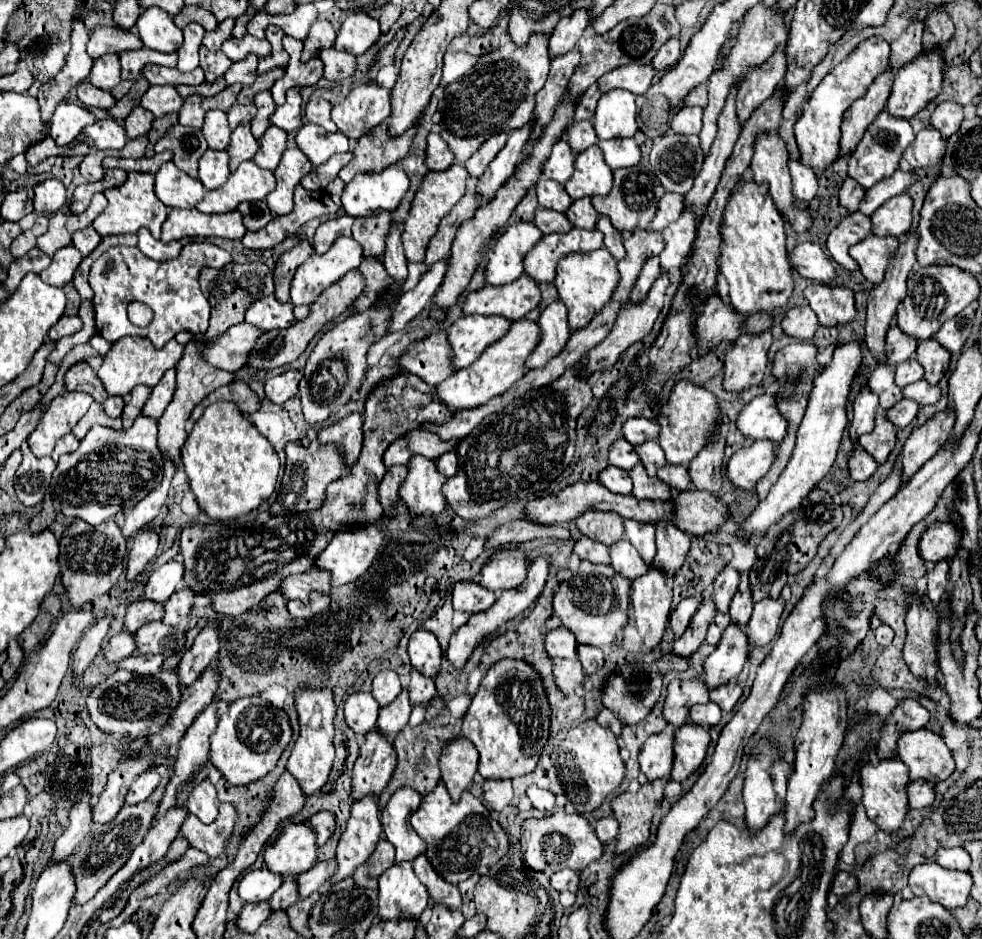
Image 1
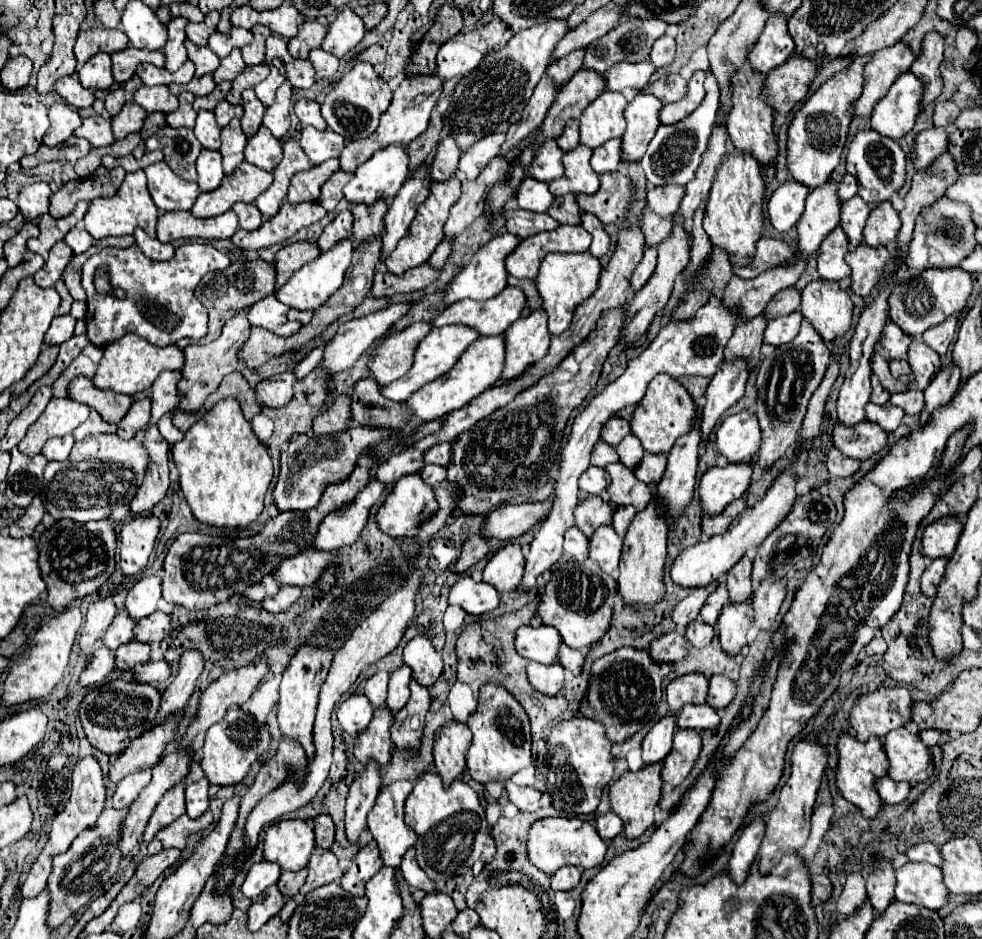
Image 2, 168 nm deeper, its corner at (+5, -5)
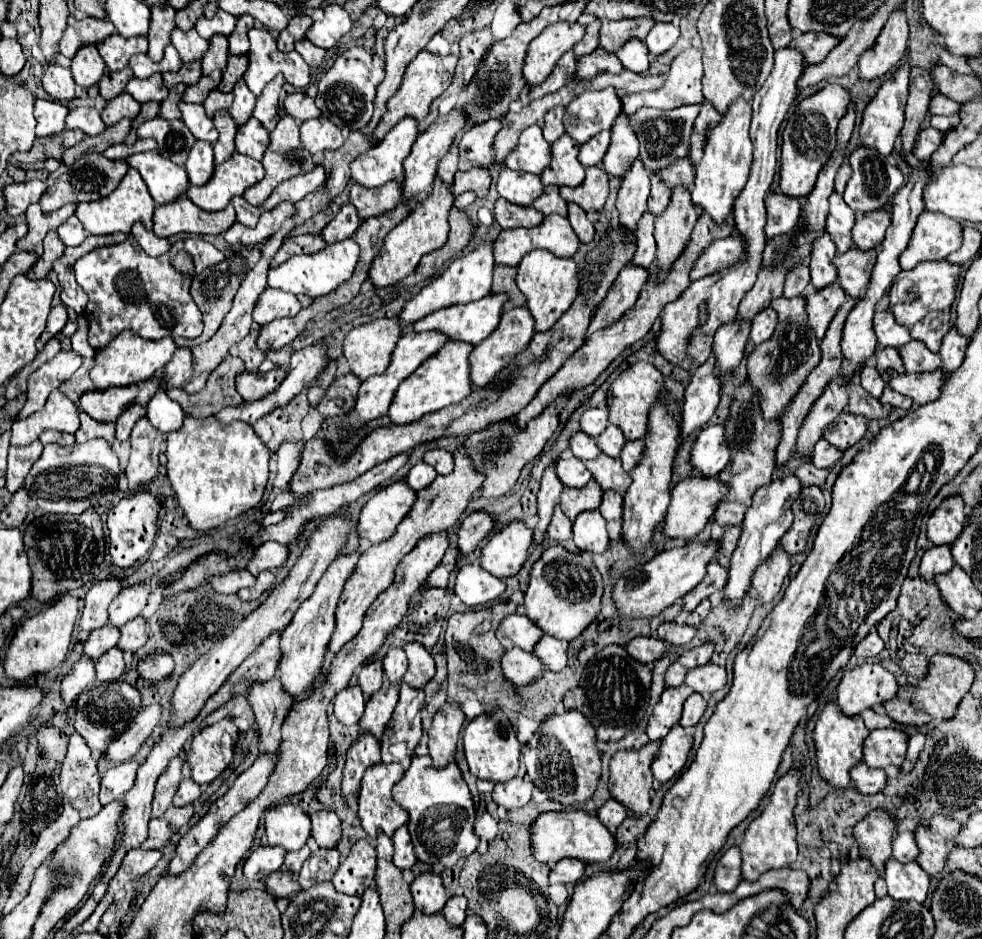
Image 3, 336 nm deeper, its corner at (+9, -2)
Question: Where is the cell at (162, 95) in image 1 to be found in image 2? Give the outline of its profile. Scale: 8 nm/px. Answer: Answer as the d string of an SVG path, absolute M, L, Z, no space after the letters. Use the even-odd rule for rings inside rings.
M157 85L157 87L139 87L133 95L133 99L149 113L153 111L161 111L161 113L171 113L175 111L175 107L179 107L177 97L171 95L171 91L165 85Z

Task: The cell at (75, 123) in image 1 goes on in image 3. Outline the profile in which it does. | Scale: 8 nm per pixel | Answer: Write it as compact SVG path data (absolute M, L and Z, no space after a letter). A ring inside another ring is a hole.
M37 100L35 118L37 118L37 138L47 138L65 130L65 118L69 108L55 100Z

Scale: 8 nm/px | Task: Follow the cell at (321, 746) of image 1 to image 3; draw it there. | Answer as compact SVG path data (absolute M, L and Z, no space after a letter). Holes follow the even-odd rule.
M353 552L349 556L339 556L331 562L327 572L323 574L323 580L319 580L315 592L309 600L305 600L299 610L295 612L291 624L281 632L281 660L279 660L279 680L283 684L283 690L295 698L305 694L313 688L319 670L323 668L323 660L327 656L327 644L331 644L331 632L335 632L335 608L337 600L341 596L343 584L349 578L349 574L355 570L355 564L359 560L359 552Z

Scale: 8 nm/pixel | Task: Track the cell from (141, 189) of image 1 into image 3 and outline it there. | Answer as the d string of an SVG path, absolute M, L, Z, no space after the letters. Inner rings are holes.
M129 168L127 174L123 176L123 180L119 182L119 186L107 198L97 200L97 202L79 204L75 216L83 222L83 226L89 234L115 234L115 232L131 232L131 226L135 222L141 222L147 230L151 230L153 228L153 222L151 222L153 210L155 210L155 202L151 200L151 194L147 192L143 178L139 176L139 172Z

